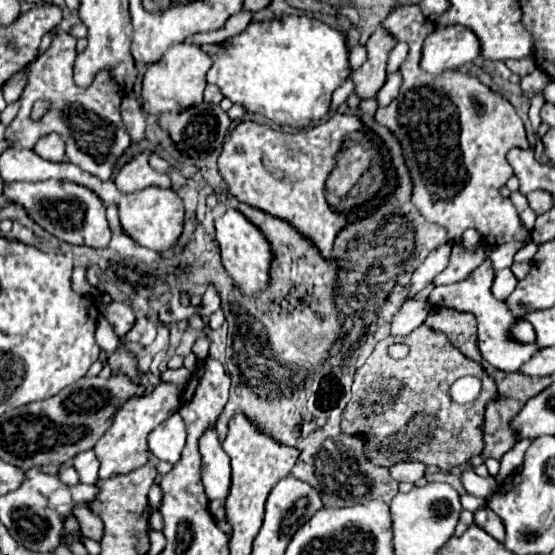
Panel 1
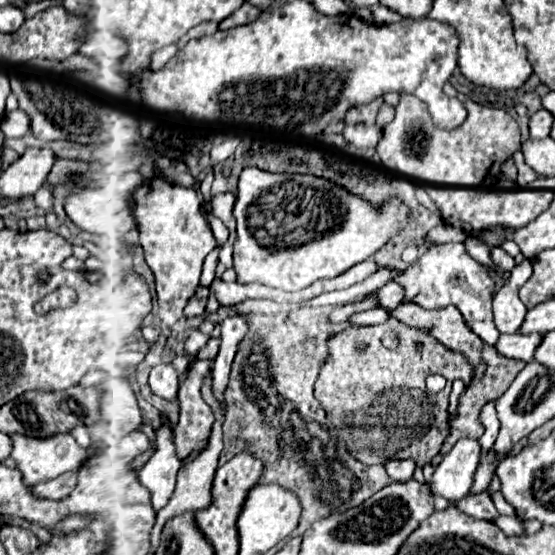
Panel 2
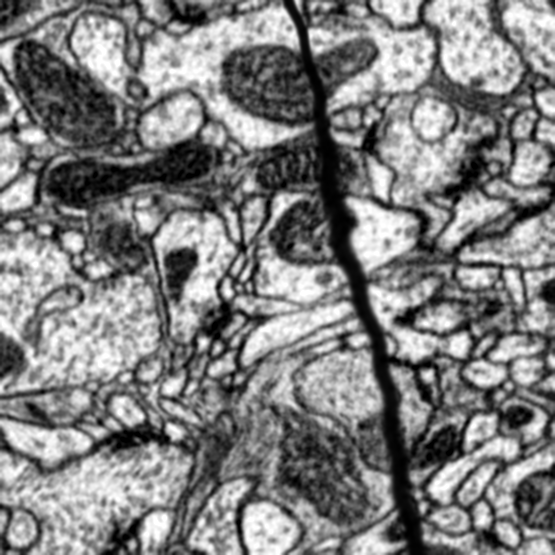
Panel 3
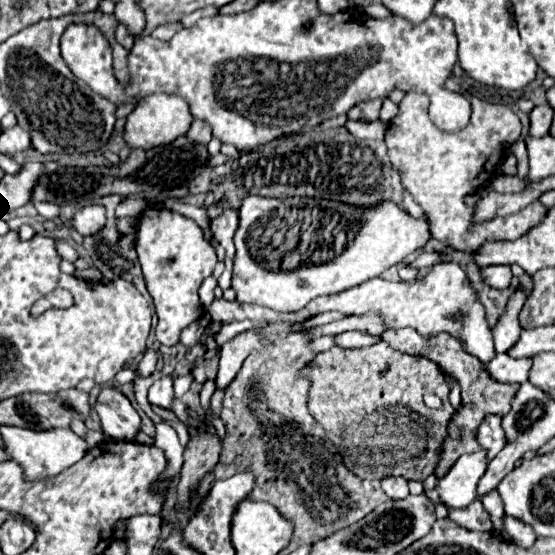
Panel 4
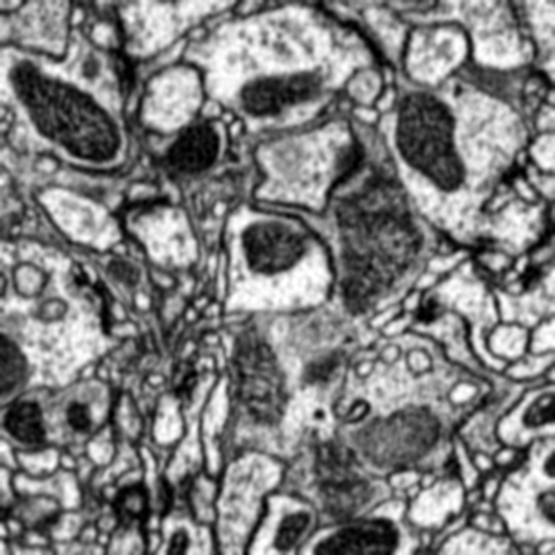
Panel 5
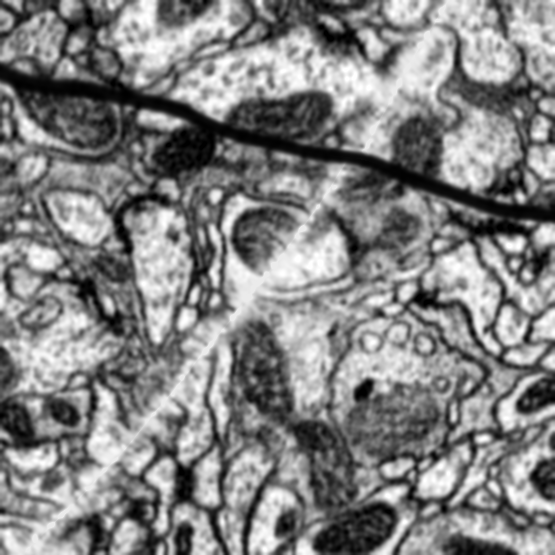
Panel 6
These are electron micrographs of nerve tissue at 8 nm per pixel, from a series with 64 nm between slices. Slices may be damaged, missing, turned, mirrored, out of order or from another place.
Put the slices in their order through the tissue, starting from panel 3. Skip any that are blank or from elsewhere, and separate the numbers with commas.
3, 4, 2, 6, 5, 1

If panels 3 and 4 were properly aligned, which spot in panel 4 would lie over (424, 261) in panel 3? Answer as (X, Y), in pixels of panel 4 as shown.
(443, 257)

